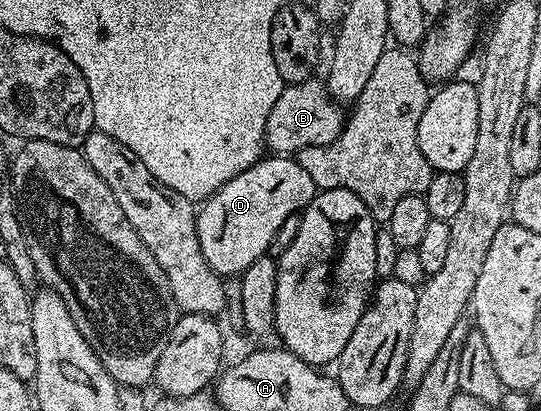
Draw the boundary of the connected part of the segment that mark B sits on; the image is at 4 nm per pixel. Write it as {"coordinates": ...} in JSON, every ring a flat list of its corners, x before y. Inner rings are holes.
{"coordinates":[[312,79,296,85,287,85,281,91,269,119,265,123,265,145,275,155,298,155,305,147,317,147,333,143,341,135,345,124,340,102,327,94,322,80]]}

